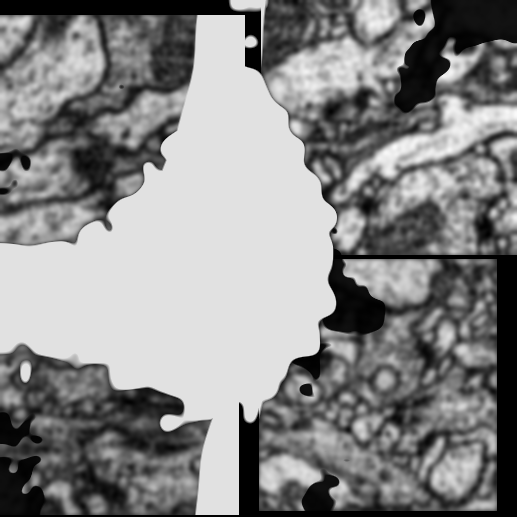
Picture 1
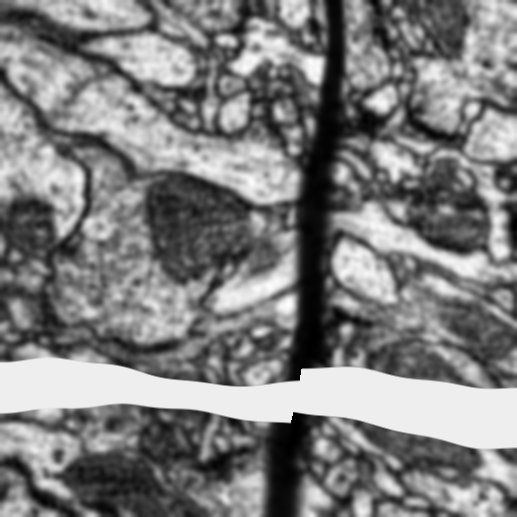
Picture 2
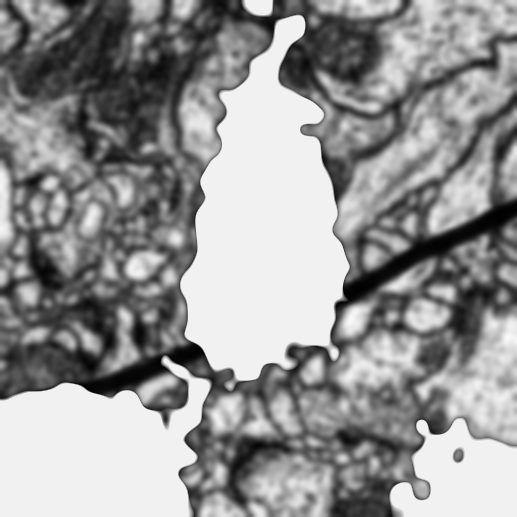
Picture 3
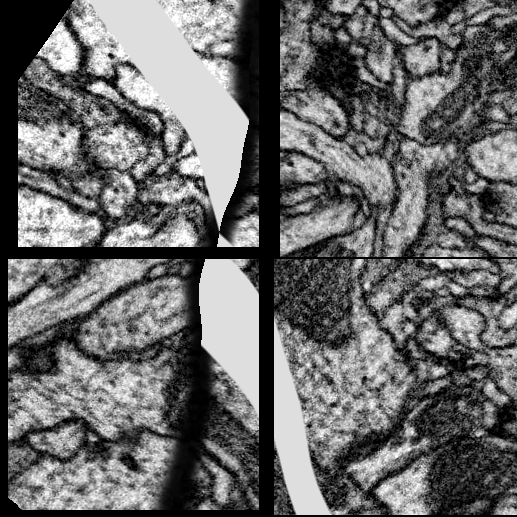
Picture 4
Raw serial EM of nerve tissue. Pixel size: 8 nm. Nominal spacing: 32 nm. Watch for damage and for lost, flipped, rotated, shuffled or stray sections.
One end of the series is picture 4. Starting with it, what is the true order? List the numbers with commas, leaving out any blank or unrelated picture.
4, 3, 2, 1

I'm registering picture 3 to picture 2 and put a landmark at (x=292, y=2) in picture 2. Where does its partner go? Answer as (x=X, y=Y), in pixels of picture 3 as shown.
(x=429, y=314)

